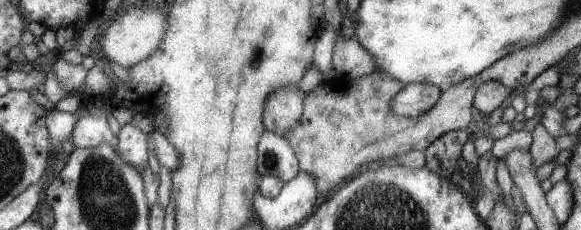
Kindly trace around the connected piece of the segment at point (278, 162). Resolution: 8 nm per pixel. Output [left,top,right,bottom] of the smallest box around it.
[258,131,301,183]

